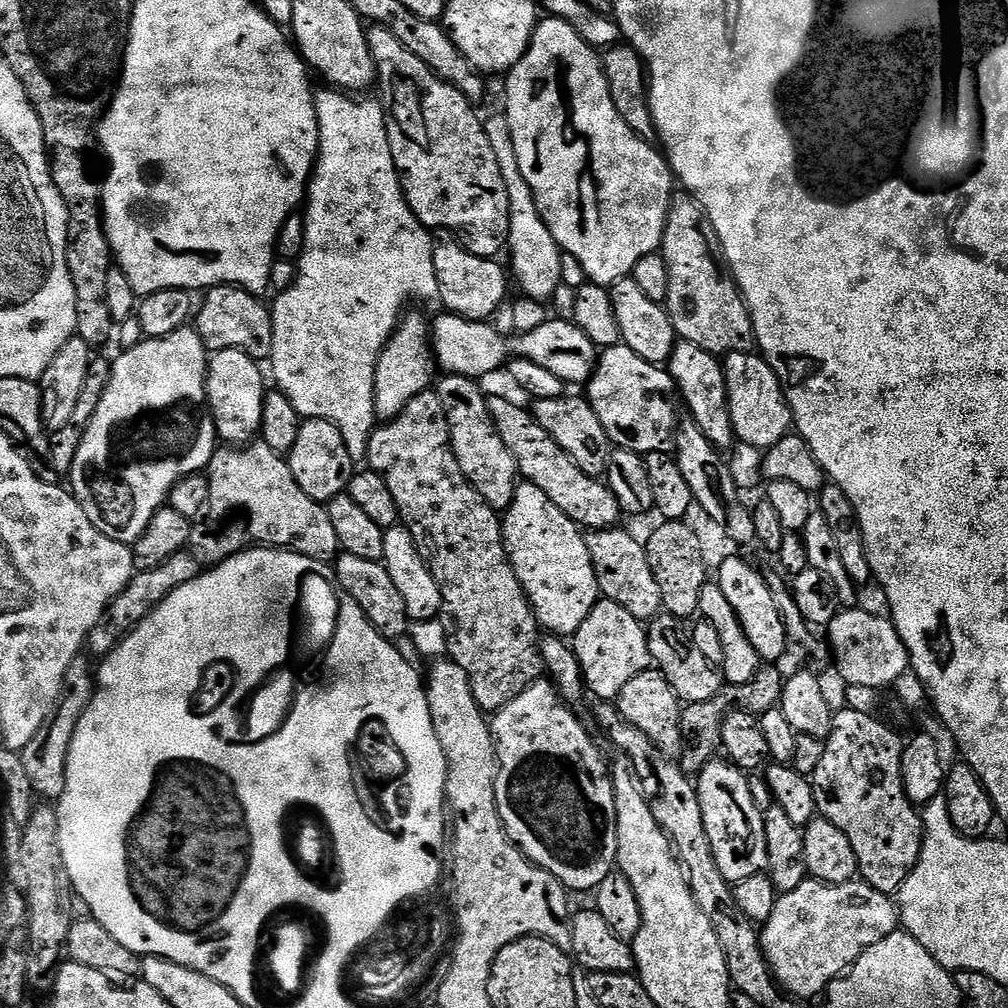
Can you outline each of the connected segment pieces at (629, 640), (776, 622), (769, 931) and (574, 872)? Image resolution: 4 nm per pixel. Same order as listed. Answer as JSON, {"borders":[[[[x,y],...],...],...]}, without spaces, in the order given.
{"borders":[[[[597,600],[594,610],[586,614],[586,622],[578,626],[570,643],[584,671],[587,691],[591,695],[593,692],[600,702],[615,701],[622,694],[622,686],[626,686],[634,674],[642,674],[653,667],[645,625],[636,620],[630,610],[618,606],[613,600]]],[[[743,555],[726,558],[718,569],[718,583],[722,594],[734,606],[734,614],[738,614],[738,622],[742,622],[742,630],[746,630],[746,638],[750,638],[750,646],[758,650],[761,661],[780,662],[790,649],[788,631],[784,625],[782,614],[778,610],[778,602],[774,602],[774,594],[770,594],[765,573],[760,573],[752,564],[743,560]]],[[[811,878],[802,882],[802,886],[798,886],[798,890],[790,890],[789,892],[777,895],[776,905],[774,906],[774,914],[770,914],[768,921],[762,925],[760,933],[760,945],[764,947],[764,956],[768,960],[768,965],[772,967],[772,974],[776,977],[776,983],[784,989],[785,993],[795,996],[805,1002],[811,1001],[811,996],[819,997],[821,993],[827,989],[833,980],[837,980],[839,976],[843,976],[845,972],[851,968],[853,962],[866,950],[870,950],[870,946],[874,946],[874,942],[882,942],[882,938],[886,938],[894,931],[897,931],[900,924],[900,914],[898,904],[889,893],[879,892],[870,887],[869,884],[863,882],[849,882],[846,884],[823,884],[820,880]]],[[[541,678],[491,717],[496,760],[500,764],[496,805],[508,837],[533,864],[558,877],[565,889],[591,893],[616,868],[618,822],[609,761],[604,761],[599,746],[572,712],[575,711],[565,704],[551,679]]]]}

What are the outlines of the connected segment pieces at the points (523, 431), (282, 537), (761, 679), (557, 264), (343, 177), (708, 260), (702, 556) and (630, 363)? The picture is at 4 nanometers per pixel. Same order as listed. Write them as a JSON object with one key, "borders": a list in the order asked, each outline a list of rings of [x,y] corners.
{"borders":[[[[492,394],[488,396],[488,409],[498,430],[498,438],[502,438],[502,442],[506,442],[506,450],[514,454],[520,476],[527,483],[538,486],[538,490],[542,490],[542,494],[546,494],[546,498],[550,498],[550,502],[562,510],[562,514],[569,516],[584,530],[614,528],[621,523],[620,503],[607,483],[583,472],[570,458],[570,454],[566,454],[566,450],[562,450],[562,446],[558,446],[558,442],[554,442],[554,438],[550,438],[542,426],[538,426],[527,407],[523,408],[504,396]]],[[[253,442],[247,446],[237,450],[232,446],[217,447],[216,452],[212,455],[212,461],[209,462],[206,475],[210,482],[210,498],[208,499],[208,507],[199,522],[192,525],[192,538],[190,541],[191,551],[199,557],[201,565],[215,566],[220,564],[226,558],[230,558],[234,554],[244,552],[247,548],[253,546],[267,546],[270,548],[287,548],[289,552],[300,552],[304,556],[309,556],[315,560],[323,560],[325,562],[335,561],[338,553],[341,551],[338,542],[338,534],[334,534],[334,522],[330,522],[330,514],[327,507],[323,503],[314,501],[310,498],[310,494],[302,491],[302,486],[298,486],[298,482],[294,482],[294,474],[290,474],[290,466],[287,459],[281,453],[270,450],[270,446],[266,446],[263,442]]],[[[761,667],[760,673],[750,682],[728,684],[721,687],[719,694],[714,698],[710,698],[710,702],[694,702],[693,704],[683,705],[680,722],[684,725],[684,748],[679,754],[678,763],[680,769],[689,778],[699,776],[700,771],[711,760],[717,759],[718,753],[721,751],[720,735],[722,734],[724,719],[733,710],[747,710],[759,714],[779,705],[786,676],[785,673],[780,673],[776,668],[779,667]]],[[[497,112],[488,120],[483,121],[486,138],[493,147],[494,158],[498,161],[498,168],[502,173],[502,180],[506,185],[506,194],[510,203],[510,230],[508,231],[508,255],[512,262],[510,270],[527,299],[547,303],[555,291],[563,283],[564,254],[557,246],[557,242],[549,227],[546,226],[541,212],[534,202],[533,191],[526,183],[522,170],[518,165],[518,154],[515,153],[513,134],[510,131],[510,122],[507,115]]],[[[322,90],[316,92],[316,113],[320,127],[320,152],[316,155],[316,166],[312,170],[312,179],[308,181],[306,193],[306,207],[302,215],[305,222],[305,244],[298,259],[296,281],[290,290],[279,293],[275,297],[276,304],[271,305],[272,325],[274,326],[274,346],[270,357],[272,372],[276,375],[275,387],[286,393],[290,402],[294,402],[294,410],[302,418],[310,420],[331,420],[338,426],[342,438],[346,442],[346,450],[350,450],[353,461],[360,462],[368,455],[370,438],[377,427],[376,418],[376,367],[382,350],[388,345],[388,339],[396,331],[409,307],[408,300],[439,301],[438,274],[434,274],[434,236],[425,228],[410,210],[400,185],[400,175],[394,166],[394,154],[390,150],[388,137],[388,117],[384,115],[384,106],[379,99],[364,100],[368,98],[355,98],[339,90]]],[[[680,190],[673,195],[659,251],[666,258],[666,266],[670,266],[670,294],[666,307],[677,337],[686,342],[694,342],[694,346],[702,346],[707,352],[715,352],[720,358],[729,352],[753,351],[757,347],[756,331],[752,325],[752,316],[748,313],[748,304],[736,284],[728,259],[724,257],[718,234],[712,229],[704,207],[695,200],[692,193]]],[[[669,520],[661,525],[645,539],[647,561],[651,573],[662,590],[663,609],[667,615],[681,620],[693,619],[700,609],[701,591],[708,582],[707,555],[703,552],[702,542],[698,534],[692,530],[686,521]]],[[[623,342],[615,344],[612,348],[603,349],[603,351],[599,353],[596,361],[596,372],[586,385],[586,398],[592,403],[594,414],[598,414],[598,419],[602,422],[602,426],[606,426],[606,434],[612,439],[612,443],[616,448],[625,448],[631,452],[639,452],[641,454],[647,454],[649,452],[675,453],[676,434],[678,431],[678,419],[676,420],[676,400],[678,404],[678,389],[675,380],[672,378],[672,373],[668,371],[667,367],[646,362],[646,358],[642,358],[638,354],[634,354],[634,350],[627,348]]]]}

